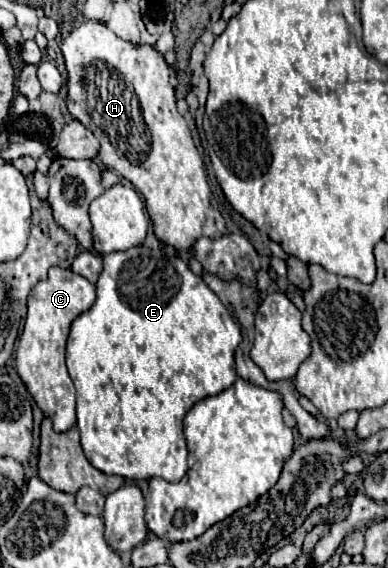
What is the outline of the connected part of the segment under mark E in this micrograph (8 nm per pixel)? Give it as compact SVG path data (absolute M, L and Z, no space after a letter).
M145 245L133 247L123 253L107 253L103 255L103 271L99 275L97 287L97 299L93 307L85 313L81 313L73 325L67 339L67 369L75 383L76 389L76 426L81 431L81 445L87 455L87 459L103 473L107 475L121 475L125 479L151 479L151 477L163 477L165 481L177 483L187 473L187 445L183 437L183 417L185 413L203 397L217 395L238 378L235 369L235 349L241 343L241 333L225 305L219 301L219 297L205 285L203 277L195 275L189 265L179 259L177 255L169 257L163 249L149 249Z

